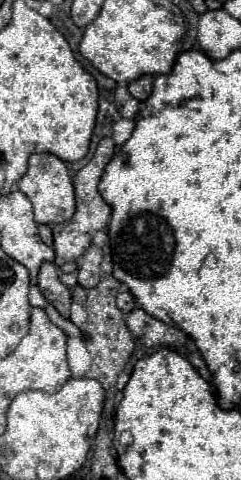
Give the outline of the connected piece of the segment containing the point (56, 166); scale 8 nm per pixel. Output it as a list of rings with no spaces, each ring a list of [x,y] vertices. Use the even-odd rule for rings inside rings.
[[[31,154],[25,176],[17,182],[17,188],[31,200],[37,224],[59,224],[75,214],[75,194],[72,179],[65,162],[55,154]]]

